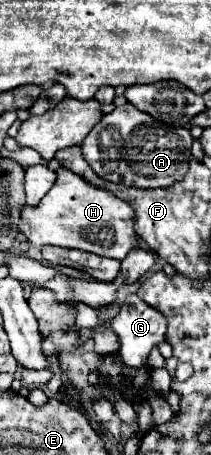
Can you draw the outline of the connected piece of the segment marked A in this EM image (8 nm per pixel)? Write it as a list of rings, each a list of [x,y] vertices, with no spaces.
[[[128,103],[104,115],[82,141],[80,149],[86,163],[98,177],[126,187],[152,189],[168,185],[172,187],[180,181],[180,177],[186,175],[188,163],[192,159],[192,141],[194,139],[186,127],[160,123],[152,115],[138,111]]]

